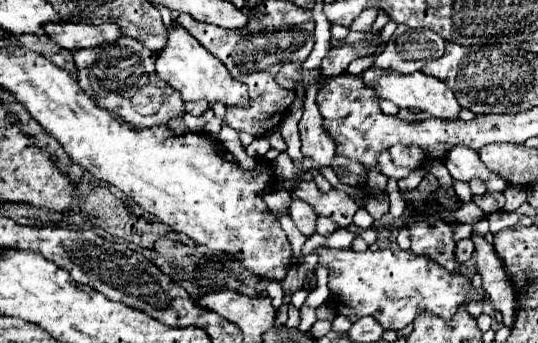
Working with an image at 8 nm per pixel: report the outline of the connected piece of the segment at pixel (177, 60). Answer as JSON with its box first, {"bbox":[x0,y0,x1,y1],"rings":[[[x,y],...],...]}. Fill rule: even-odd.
{"bbox":[155,27,249,107],"rings":[[[171,27],[167,47],[163,51],[159,51],[155,71],[169,87],[173,87],[175,91],[181,93],[181,99],[185,103],[205,99],[209,105],[221,101],[225,107],[245,107],[245,101],[249,99],[247,87],[243,83],[235,81],[229,75],[227,67],[217,57],[207,53],[207,49],[181,27]]]}

